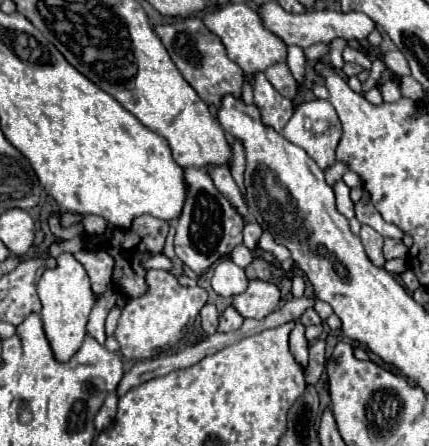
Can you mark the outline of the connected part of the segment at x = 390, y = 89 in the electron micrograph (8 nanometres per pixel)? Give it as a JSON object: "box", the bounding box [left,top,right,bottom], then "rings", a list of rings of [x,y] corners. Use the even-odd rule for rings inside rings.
{"box":[379,70,401,102],"rings":[[[385,70],[385,72],[383,72],[379,84],[381,84],[381,92],[383,92],[383,100],[385,100],[385,102],[397,102],[397,100],[401,98],[399,82],[393,78],[391,70]]]}

